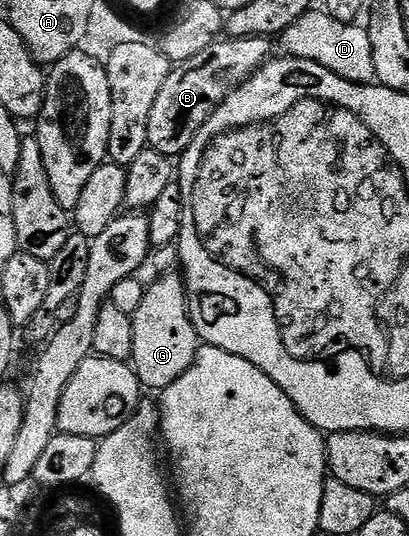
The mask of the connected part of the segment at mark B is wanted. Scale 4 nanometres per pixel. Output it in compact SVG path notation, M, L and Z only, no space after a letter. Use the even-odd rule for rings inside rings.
M220 37L209 47L202 49L202 53L190 57L185 63L175 64L170 77L166 77L166 85L162 85L158 98L150 108L149 148L169 157L183 155L190 141L194 141L198 129L206 125L217 105L268 62L273 54L270 44L268 39L254 37Z

